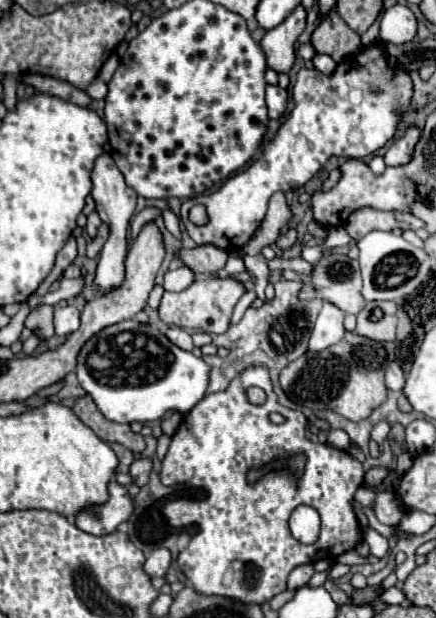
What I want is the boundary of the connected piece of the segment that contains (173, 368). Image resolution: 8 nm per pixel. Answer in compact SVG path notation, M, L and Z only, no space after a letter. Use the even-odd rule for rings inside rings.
M135 319L105 327L93 335L77 357L77 379L95 401L105 419L115 423L149 423L167 411L187 413L207 389L209 365L189 351L175 347L157 327L151 329Z

